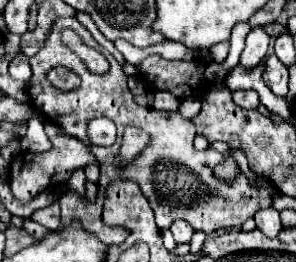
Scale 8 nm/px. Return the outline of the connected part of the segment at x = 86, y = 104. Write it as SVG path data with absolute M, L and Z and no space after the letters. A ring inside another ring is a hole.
M59 18L53 26L53 32L47 38L45 48L41 48L39 54L29 58L29 64L33 68L29 98L31 98L33 108L41 110L41 114L45 114L51 122L65 128L69 136L77 136L79 140L89 144L91 152L95 154L95 158L103 166L101 166L97 202L87 202L87 200L75 202L75 194L71 194L71 192L61 194L61 198L59 198L59 206L61 206L61 224L59 224L59 228L67 228L67 224L71 224L71 220L79 220L79 224L83 224L83 228L87 228L87 232L95 232L95 236L107 246L123 243L129 232L125 228L109 227L102 221L105 188L115 180L131 180L131 182L139 184L143 196L147 200L151 200L149 204L155 212L155 222L157 222L159 228L169 228L175 220L183 218L195 230L201 230L209 236L209 234L221 232L223 228L241 226L245 220L253 218L259 208L271 206L271 196L273 196L275 190L261 176L259 176L261 188L251 186L249 180L245 178L245 174L239 174L231 184L225 184L225 182L219 182L217 178L213 178L213 168L223 160L223 156L217 150L213 150L211 146L203 152L197 152L193 148L195 124L191 120L185 120L179 112L161 112L161 110L155 110L155 108L137 106L133 102L133 94L127 88L127 74L123 72L119 62L109 52L105 56L107 62L109 62L109 72L103 74L103 76L93 76L91 72L87 72L87 68L81 68L81 80L83 80L81 88L77 88L69 94L63 94L57 88L53 88L51 84L47 84L45 72L51 66L55 66L55 56L65 56L63 62L67 62L67 56L75 56L75 52L71 52L69 48L63 48L63 42L61 42L61 30L63 28L71 28L75 32L79 32L79 36L83 36L83 40L87 40L87 44L95 42L93 36L87 32L87 28L83 24L79 24L79 20ZM99 116L107 116L115 122L117 136L121 136L127 126L143 128L151 134L151 144L133 162L133 170L125 170L125 174L121 174L121 176L117 174L117 170L111 164L121 142L117 140L109 148L101 148L101 146L95 146L95 144L89 142L87 124L89 124L89 120L99 118Z

